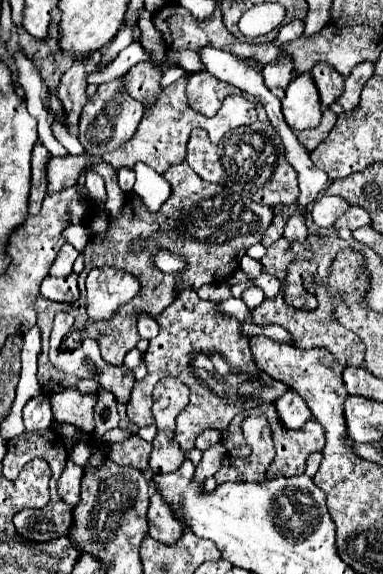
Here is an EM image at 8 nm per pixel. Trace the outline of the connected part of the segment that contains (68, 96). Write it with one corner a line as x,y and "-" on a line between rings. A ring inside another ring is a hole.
94,51
94,53
90,53
84,59
76,59
74,65
60,79
58,97
60,97
62,107
66,111
66,121
64,121
66,127
78,123
80,111
82,111
82,107
88,101
88,95
86,95
86,87
88,87
86,77
88,77
88,71
86,71
86,67
88,65
94,67
100,61
100,57
102,57
102,53

